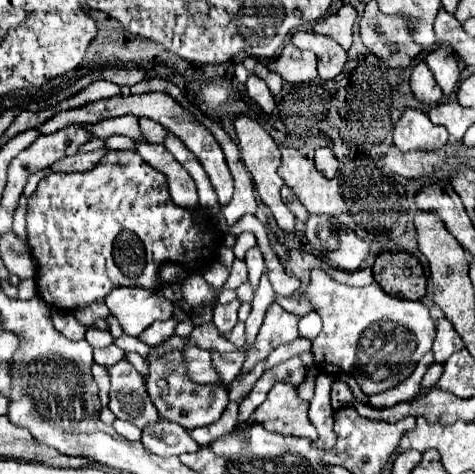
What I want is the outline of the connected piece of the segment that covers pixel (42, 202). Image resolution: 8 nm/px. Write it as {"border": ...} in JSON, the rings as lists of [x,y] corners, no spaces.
{"border":[[[107,150],[89,172],[49,174],[39,182],[27,206],[27,244],[37,264],[37,294],[59,310],[77,310],[103,300],[119,286],[159,290],[159,268],[163,264],[191,266],[193,270],[199,262],[205,262],[207,254],[213,256],[215,248],[223,244],[223,234],[215,230],[215,222],[213,226],[209,224],[211,220],[213,216],[205,214],[205,224],[199,224],[193,212],[189,214],[189,210],[173,204],[165,174],[151,168],[137,152]]]}

